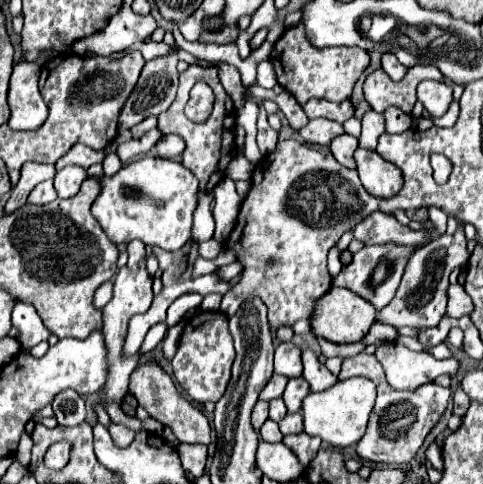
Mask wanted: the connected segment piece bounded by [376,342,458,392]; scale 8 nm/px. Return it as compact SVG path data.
M400 342L382 344L376 350L378 362L386 370L388 384L394 390L414 392L418 386L436 380L440 374L454 376L458 370L458 362L454 358L436 360L428 352L412 352Z

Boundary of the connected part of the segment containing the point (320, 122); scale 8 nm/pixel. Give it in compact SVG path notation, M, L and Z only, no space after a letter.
M318 118L318 120L310 120L302 130L300 136L308 142L308 144L318 144L318 146L330 146L334 136L344 134L344 128L338 122L326 120L326 118Z

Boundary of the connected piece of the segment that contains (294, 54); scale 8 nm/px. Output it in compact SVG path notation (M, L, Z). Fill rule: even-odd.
M304 24L286 28L274 44L270 62L276 70L276 80L290 94L298 94L298 104L312 98L324 98L330 102L342 102L352 96L354 84L370 66L370 54L362 48L314 48L304 36Z

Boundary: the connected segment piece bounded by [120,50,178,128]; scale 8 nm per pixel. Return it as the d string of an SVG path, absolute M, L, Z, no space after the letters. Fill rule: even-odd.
M176 50L146 62L134 92L130 94L120 114L120 128L132 128L134 124L140 124L144 118L158 116L170 108L178 88L176 64Z

